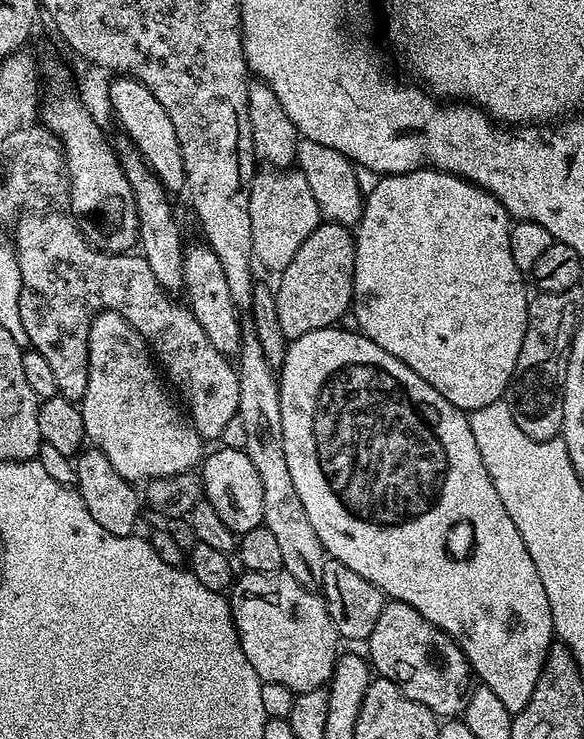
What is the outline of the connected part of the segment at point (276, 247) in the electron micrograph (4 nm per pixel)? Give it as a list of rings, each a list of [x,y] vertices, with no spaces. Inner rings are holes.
[[[260,170],[253,176],[250,186],[250,238],[255,263],[259,267],[261,264],[265,273],[284,272],[294,254],[298,254],[302,242],[306,242],[321,223],[318,202],[314,202],[314,193],[299,170]]]

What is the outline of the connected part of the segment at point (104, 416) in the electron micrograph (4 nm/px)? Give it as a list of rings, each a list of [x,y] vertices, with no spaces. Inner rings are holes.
[[[114,311],[100,312],[92,320],[88,335],[86,394],[79,405],[85,437],[106,454],[118,474],[133,482],[147,482],[158,477],[193,471],[204,456],[203,437],[174,406],[164,390],[163,381],[158,380],[159,373],[155,371],[157,369],[147,344],[120,314]]]

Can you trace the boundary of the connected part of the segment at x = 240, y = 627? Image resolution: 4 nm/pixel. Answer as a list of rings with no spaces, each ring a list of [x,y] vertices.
[[[283,570],[270,574],[245,571],[240,575],[235,577],[230,589],[230,603],[242,654],[246,654],[246,662],[254,666],[254,674],[258,674],[263,683],[289,688],[293,694],[325,687],[332,678],[332,671],[336,669],[338,637],[323,595],[302,586],[302,582]]]

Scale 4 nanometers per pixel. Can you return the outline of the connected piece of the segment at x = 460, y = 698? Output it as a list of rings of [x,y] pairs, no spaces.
[[[388,600],[382,614],[378,614],[378,623],[374,626],[374,634],[370,634],[366,641],[366,648],[368,648],[366,656],[371,667],[383,679],[394,682],[394,686],[398,686],[398,690],[402,690],[406,698],[426,706],[438,718],[456,718],[463,713],[468,704],[468,695],[474,687],[474,673],[470,662],[460,649],[460,645],[451,640],[441,628],[426,622],[426,618],[422,618],[422,614],[414,610],[414,606],[406,606],[397,600]]]

